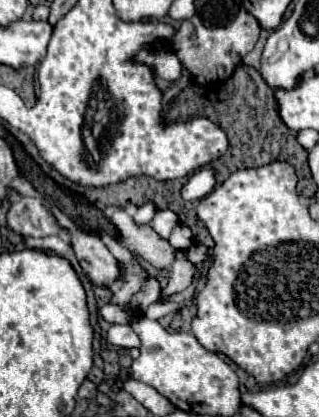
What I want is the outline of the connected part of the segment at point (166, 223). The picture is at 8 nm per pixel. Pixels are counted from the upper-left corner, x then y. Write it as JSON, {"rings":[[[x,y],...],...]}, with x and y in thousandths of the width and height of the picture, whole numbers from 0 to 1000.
{"rings":[[[495,504],[489,518],[476,523],[470,542],[508,566],[508,571],[533,571],[539,547],[558,537],[558,518],[539,504]]]}

